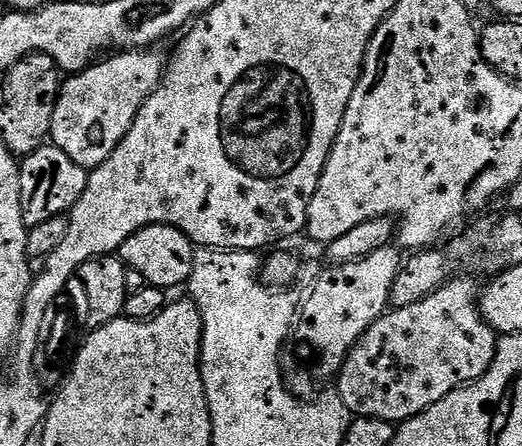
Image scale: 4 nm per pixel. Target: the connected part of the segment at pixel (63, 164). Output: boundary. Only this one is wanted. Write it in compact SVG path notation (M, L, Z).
M52 143L42 145L39 151L35 151L30 157L24 158L20 162L21 167L21 210L26 226L32 227L39 223L47 223L47 219L55 219L68 214L69 210L79 203L79 197L89 182L90 170L84 169L71 155L67 155L63 150L57 148Z

